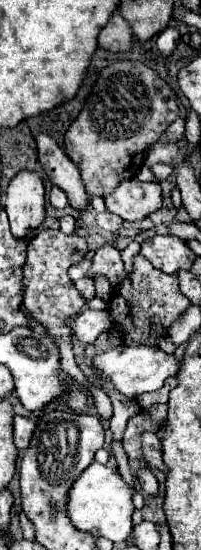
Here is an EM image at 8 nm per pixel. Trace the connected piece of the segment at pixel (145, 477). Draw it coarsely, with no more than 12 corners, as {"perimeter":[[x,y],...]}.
{"perimeter":[[150,469],[138,471],[144,493],[158,495],[158,481]]}

